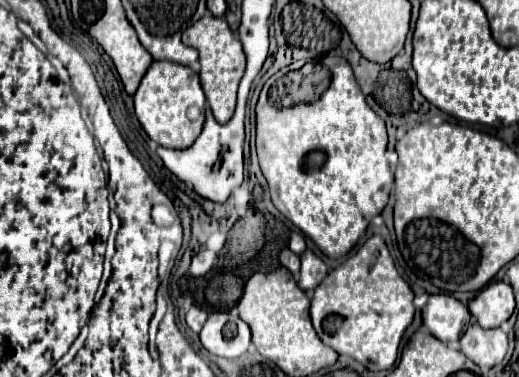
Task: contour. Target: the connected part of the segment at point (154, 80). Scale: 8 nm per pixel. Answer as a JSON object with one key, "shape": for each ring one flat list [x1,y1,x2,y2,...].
{"shape":[[153,61,133,99,139,123,143,125,145,133,161,147,185,149,191,147,199,137,205,121,205,95,199,75,189,67,171,61]]}

